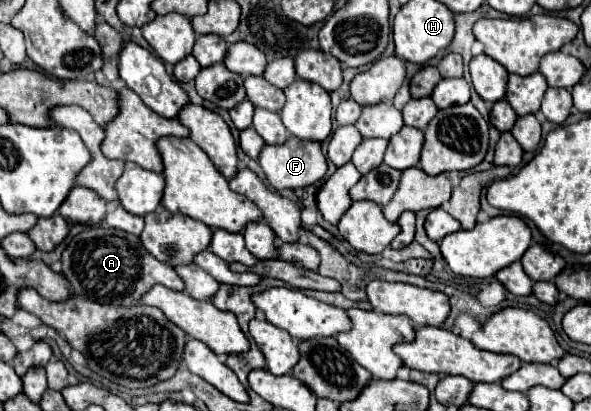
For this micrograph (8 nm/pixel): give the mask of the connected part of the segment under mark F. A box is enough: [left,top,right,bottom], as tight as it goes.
[258,138,326,190]

